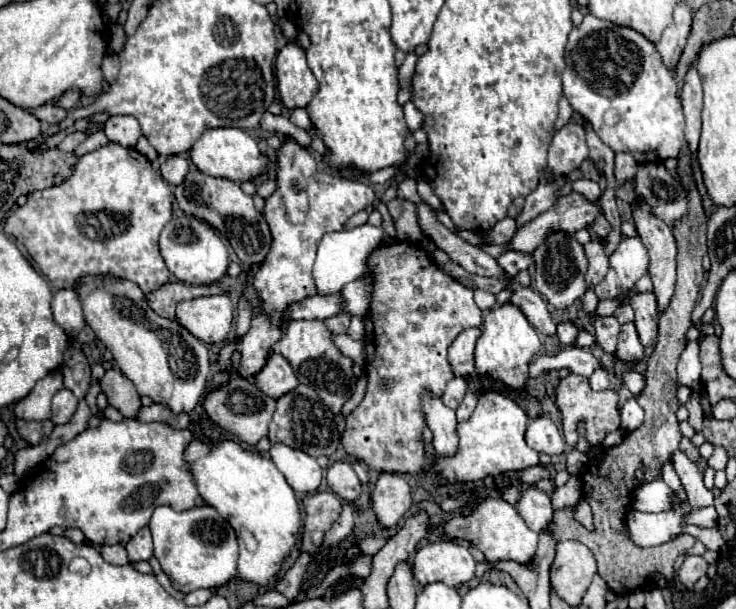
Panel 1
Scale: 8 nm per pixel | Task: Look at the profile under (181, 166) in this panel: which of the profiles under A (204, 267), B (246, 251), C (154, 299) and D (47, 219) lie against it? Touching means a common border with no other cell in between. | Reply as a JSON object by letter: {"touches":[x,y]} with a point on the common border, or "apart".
{"A":"apart","B":{"touches":[183,179]},"C":"apart","D":{"touches":[165,179]}}

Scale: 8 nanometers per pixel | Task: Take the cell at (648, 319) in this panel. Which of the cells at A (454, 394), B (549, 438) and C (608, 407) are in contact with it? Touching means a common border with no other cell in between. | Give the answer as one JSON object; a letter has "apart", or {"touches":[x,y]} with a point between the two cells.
{"A":"apart","B":"apart","C":"apart"}

